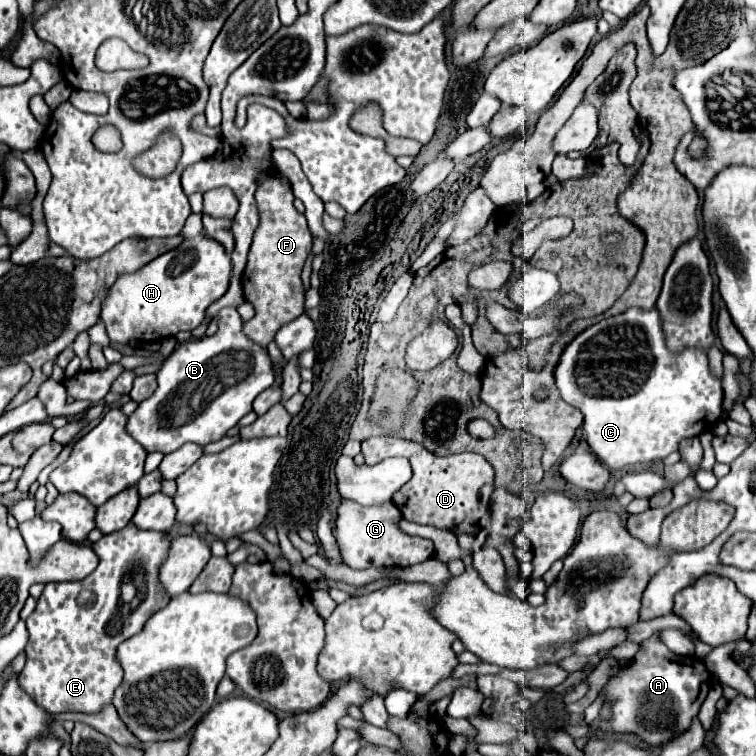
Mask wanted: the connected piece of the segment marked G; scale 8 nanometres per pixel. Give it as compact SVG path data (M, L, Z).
M341 500L335 518L335 538L341 548L341 558L347 566L365 570L365 568L391 568L391 566L413 566L425 562L433 556L433 542L407 536L399 528L399 510L391 502L375 504L375 506L361 506L351 500Z

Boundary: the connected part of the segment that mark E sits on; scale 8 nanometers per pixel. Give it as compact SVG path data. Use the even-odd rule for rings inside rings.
M129 522L125 528L105 534L101 540L97 540L91 548L99 556L99 566L93 574L79 582L51 582L45 584L43 594L37 600L35 612L27 618L27 664L19 674L19 684L27 694L31 694L45 710L53 714L61 712L99 712L105 704L111 702L115 688L123 680L123 670L115 662L115 648L125 642L127 638L141 632L143 624L151 614L161 610L171 598L165 594L163 586L159 584L159 568L167 558L171 540L163 532L153 530L141 530L133 522ZM131 582L137 588L137 594L133 598L131 608L123 608L121 604L121 584Z

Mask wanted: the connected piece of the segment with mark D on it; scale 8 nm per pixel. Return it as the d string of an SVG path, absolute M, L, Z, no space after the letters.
M375 436L365 440L363 444L365 462L373 464L375 460L385 460L391 456L405 456L411 462L413 478L393 496L393 504L401 510L401 516L415 524L435 526L439 530L453 532L455 536L463 532L459 518L469 518L469 526L477 526L479 520L479 490L489 484L495 476L491 464L473 452L453 454L449 458L437 458L423 446L403 438L391 436Z

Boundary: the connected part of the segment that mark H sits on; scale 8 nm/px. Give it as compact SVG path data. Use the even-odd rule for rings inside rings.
M191 214L181 230L181 236L185 236L183 244L149 264L145 264L141 270L119 276L117 282L111 286L111 292L103 300L101 308L101 320L107 326L107 334L111 342L121 342L127 344L131 338L139 338L141 342L151 342L151 340L163 340L169 336L175 336L181 330L195 330L203 318L205 310L219 300L227 288L229 288L229 278L231 278L231 258L219 246L219 242L211 242L209 238L203 238L203 228L201 228L201 214Z

